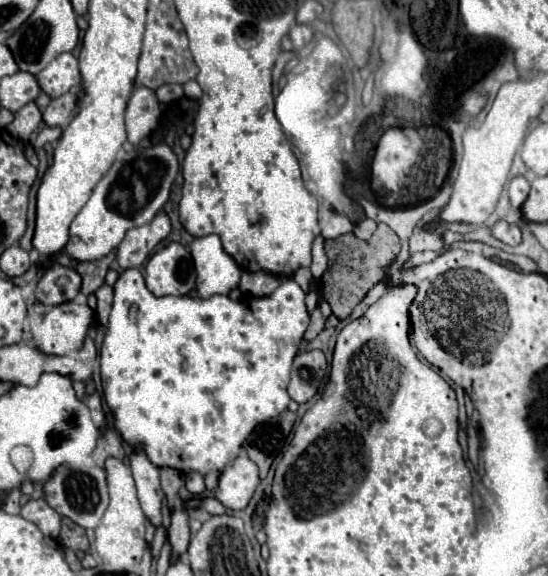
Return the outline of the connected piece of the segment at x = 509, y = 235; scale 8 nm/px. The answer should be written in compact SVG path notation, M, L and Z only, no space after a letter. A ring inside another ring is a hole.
M497 221L493 225L493 235L497 239L501 239L503 243L507 245L517 245L521 241L521 231L519 231L519 225L511 225L507 221Z

